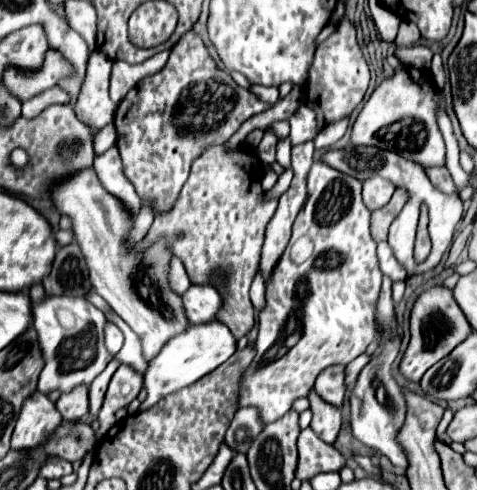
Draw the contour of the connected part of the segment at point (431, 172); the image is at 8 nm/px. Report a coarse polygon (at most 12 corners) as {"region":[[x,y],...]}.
{"region":[[426,168],[430,182],[444,194],[456,194],[448,168]]}

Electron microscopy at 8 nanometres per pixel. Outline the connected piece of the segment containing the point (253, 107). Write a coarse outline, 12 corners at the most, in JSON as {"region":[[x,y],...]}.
{"region":[[190,30],[118,104],[124,174],[168,210],[268,108]]}

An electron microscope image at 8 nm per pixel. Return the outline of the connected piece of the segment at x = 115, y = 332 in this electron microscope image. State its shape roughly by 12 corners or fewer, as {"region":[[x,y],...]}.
{"region":[[108,322],[106,348],[116,354],[124,340],[120,328]]}

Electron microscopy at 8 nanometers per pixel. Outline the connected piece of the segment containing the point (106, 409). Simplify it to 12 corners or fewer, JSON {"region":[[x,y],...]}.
{"region":[[130,366],[114,372],[98,414],[102,438],[114,426],[116,410],[126,408],[142,388]]}

